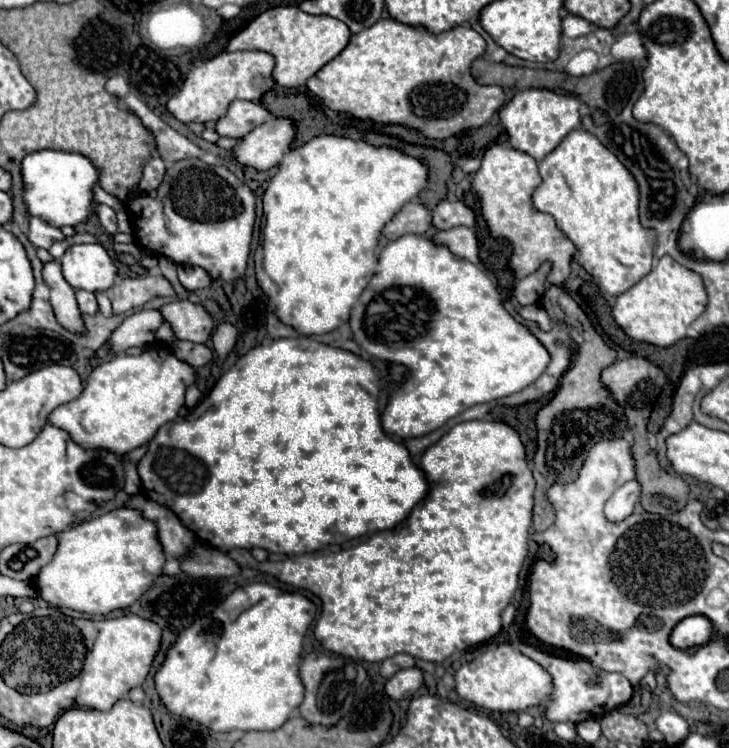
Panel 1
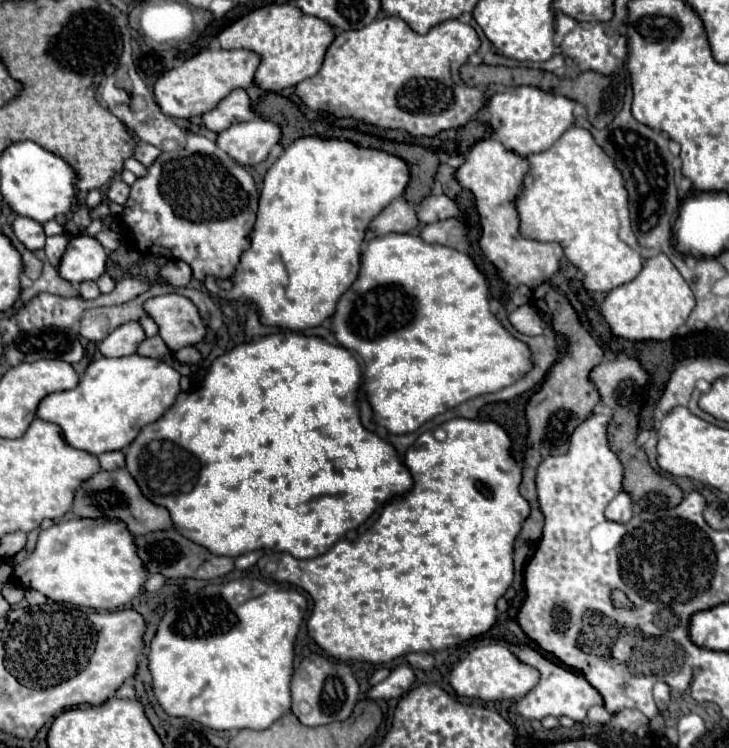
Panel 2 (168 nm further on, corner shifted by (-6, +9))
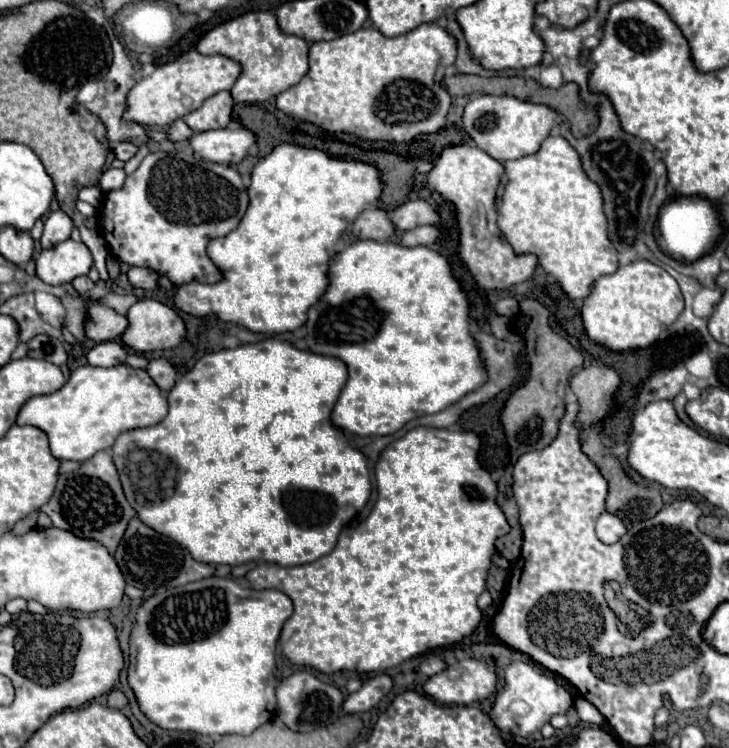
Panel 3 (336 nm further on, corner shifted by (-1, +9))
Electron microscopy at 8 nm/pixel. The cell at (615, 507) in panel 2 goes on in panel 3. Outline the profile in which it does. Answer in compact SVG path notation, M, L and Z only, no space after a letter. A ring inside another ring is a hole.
M604 511L604 513L600 515L598 523L596 523L596 533L598 533L598 539L600 539L602 543L612 545L612 543L620 541L620 537L626 533L626 527L624 527L624 523L622 523L616 515Z

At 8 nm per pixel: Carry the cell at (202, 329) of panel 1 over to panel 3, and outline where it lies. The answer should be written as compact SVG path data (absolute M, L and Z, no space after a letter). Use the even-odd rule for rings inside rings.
M142 299L130 307L126 317L128 327L122 333L122 343L138 355L174 349L186 335L180 315L160 301Z

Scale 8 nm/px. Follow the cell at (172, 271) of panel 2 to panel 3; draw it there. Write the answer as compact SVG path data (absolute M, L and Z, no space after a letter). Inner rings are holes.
M130 267L128 269L128 283L136 289L156 289L158 287L158 273L148 271L144 267Z

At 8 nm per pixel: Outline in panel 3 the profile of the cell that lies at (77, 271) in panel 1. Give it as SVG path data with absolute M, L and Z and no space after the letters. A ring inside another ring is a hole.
M66 239L36 255L36 277L48 285L64 285L74 277L86 275L92 267L90 249L80 241Z

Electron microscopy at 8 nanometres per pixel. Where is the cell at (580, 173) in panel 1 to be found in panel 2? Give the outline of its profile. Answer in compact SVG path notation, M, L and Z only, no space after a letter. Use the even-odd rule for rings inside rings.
M583 127L567 129L551 149L543 153L529 155L531 171L525 177L523 193L517 199L517 211L521 219L521 233L537 241L559 241L565 249L565 257L579 267L585 275L583 287L587 291L607 293L623 283L633 281L643 269L641 245L631 227L629 215L629 195L625 179L617 169L615 161L595 143L593 135Z

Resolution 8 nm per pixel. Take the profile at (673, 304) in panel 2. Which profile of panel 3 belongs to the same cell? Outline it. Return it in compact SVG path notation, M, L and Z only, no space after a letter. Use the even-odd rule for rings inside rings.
M632 261L612 275L594 281L590 295L584 299L580 317L586 335L612 351L642 349L658 341L660 333L670 327L684 309L684 299L674 277L650 261Z

